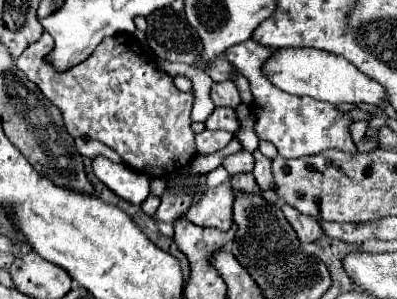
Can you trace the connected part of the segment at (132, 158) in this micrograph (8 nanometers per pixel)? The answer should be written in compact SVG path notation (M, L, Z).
M44 32L16 64L62 112L72 138L98 140L116 150L130 168L150 178L164 178L166 172L182 170L196 156L195 133L190 126L192 94L176 90L172 78L152 62L150 52L134 38L132 34L104 38L88 60L66 72L54 72L44 60L54 42Z

